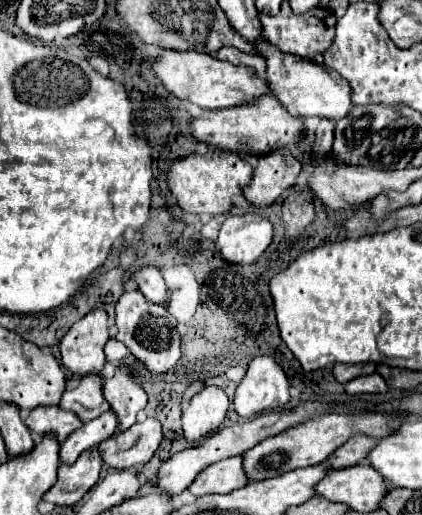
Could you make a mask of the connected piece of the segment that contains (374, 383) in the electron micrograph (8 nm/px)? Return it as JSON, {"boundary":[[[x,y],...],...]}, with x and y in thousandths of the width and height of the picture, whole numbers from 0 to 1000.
{"boundary":[[[872,726],[872,730],[848,730],[844,738],[829,738],[815,746],[815,757],[825,769],[853,769],[853,765],[910,765],[919,761],[915,742],[905,738],[905,730]]]}

